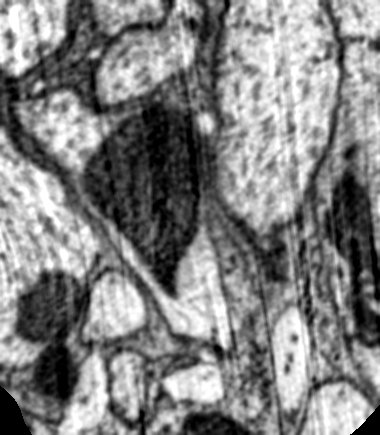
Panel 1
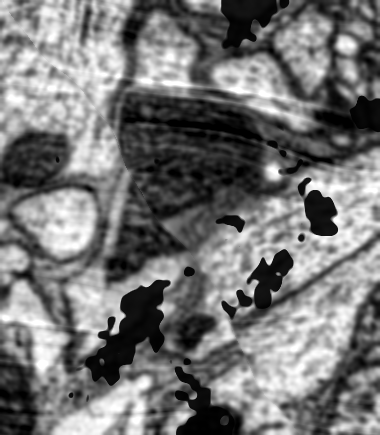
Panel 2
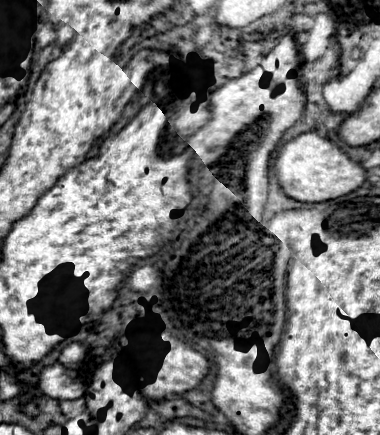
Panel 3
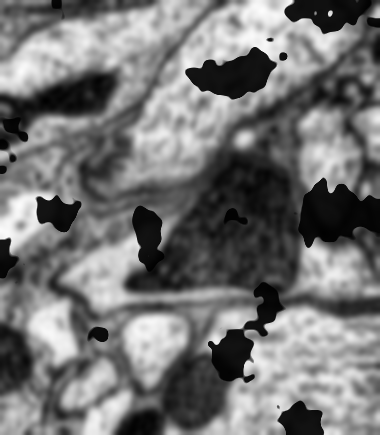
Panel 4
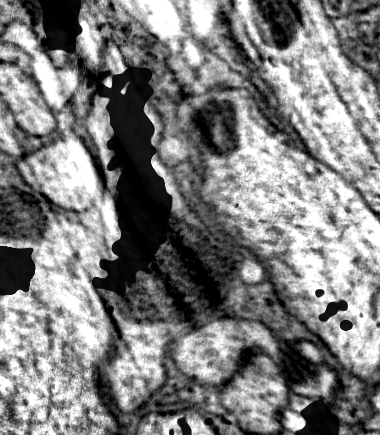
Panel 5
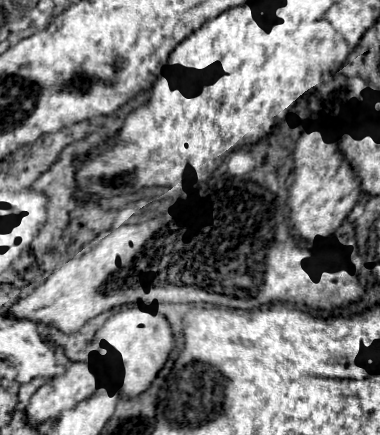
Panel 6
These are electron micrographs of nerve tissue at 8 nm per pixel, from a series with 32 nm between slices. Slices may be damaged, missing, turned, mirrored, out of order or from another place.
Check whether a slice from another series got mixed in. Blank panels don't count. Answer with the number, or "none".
none

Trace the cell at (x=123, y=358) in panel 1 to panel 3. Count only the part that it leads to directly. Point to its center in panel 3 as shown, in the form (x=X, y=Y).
(x=365, y=125)

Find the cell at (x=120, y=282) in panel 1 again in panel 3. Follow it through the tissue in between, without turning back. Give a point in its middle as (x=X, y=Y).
(x=314, y=170)

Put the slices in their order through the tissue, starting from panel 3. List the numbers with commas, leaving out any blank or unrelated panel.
3, 5, 2, 6, 4, 1

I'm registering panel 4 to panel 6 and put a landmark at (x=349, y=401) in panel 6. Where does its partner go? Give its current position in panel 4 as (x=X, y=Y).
(x=363, y=384)

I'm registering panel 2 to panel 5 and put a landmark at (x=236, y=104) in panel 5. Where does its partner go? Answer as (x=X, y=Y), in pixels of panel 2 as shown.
(x=195, y=353)

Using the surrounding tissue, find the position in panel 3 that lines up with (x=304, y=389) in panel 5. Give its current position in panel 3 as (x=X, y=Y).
(x=72, y=392)

